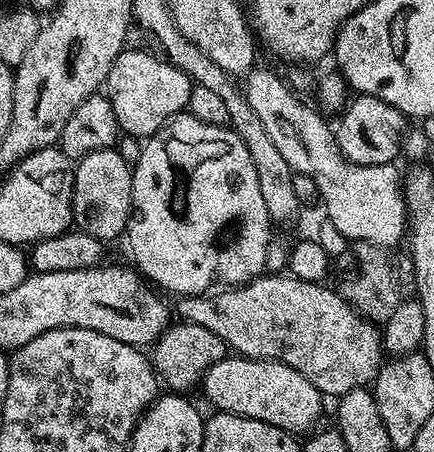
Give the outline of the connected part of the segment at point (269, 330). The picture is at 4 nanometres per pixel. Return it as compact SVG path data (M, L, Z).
M287 273L267 274L257 276L251 282L239 286L181 297L177 301L180 303L174 306L175 313L177 310L179 317L185 322L210 328L210 332L214 332L224 341L225 347L232 349L233 346L237 355L284 362L290 368L302 372L302 376L309 378L321 395L339 396L375 383L386 358L382 349L381 331L360 315L343 294L333 287L332 291L328 284L307 282L301 278L293 278Z

